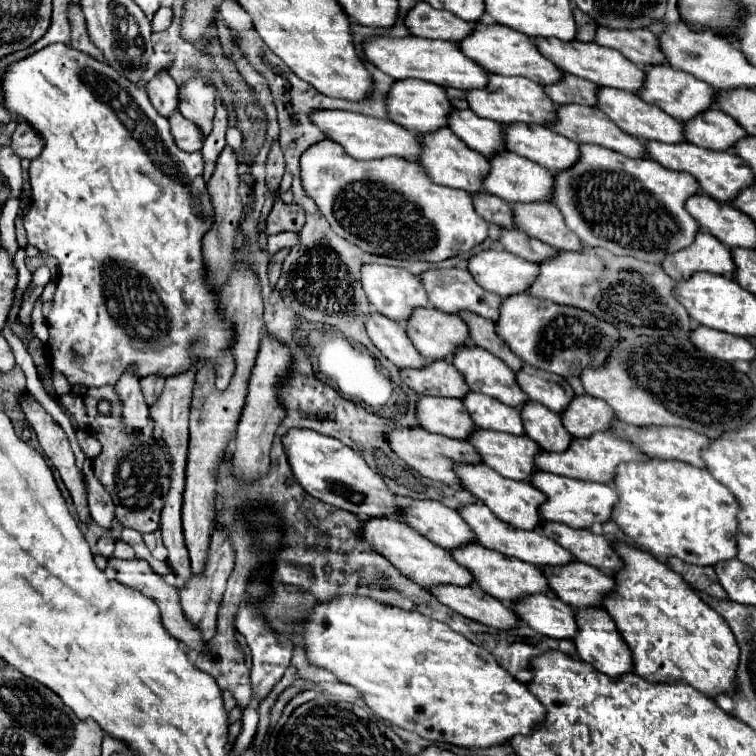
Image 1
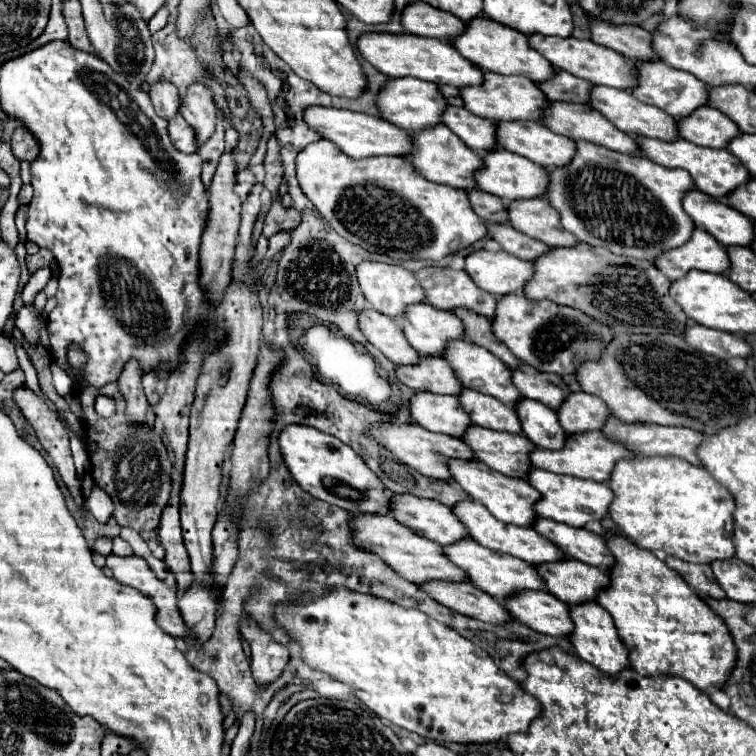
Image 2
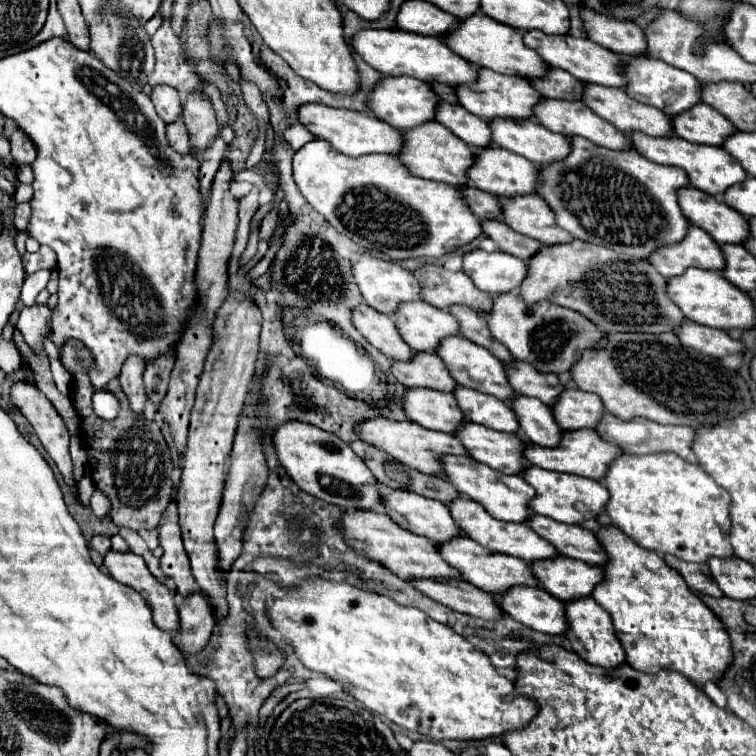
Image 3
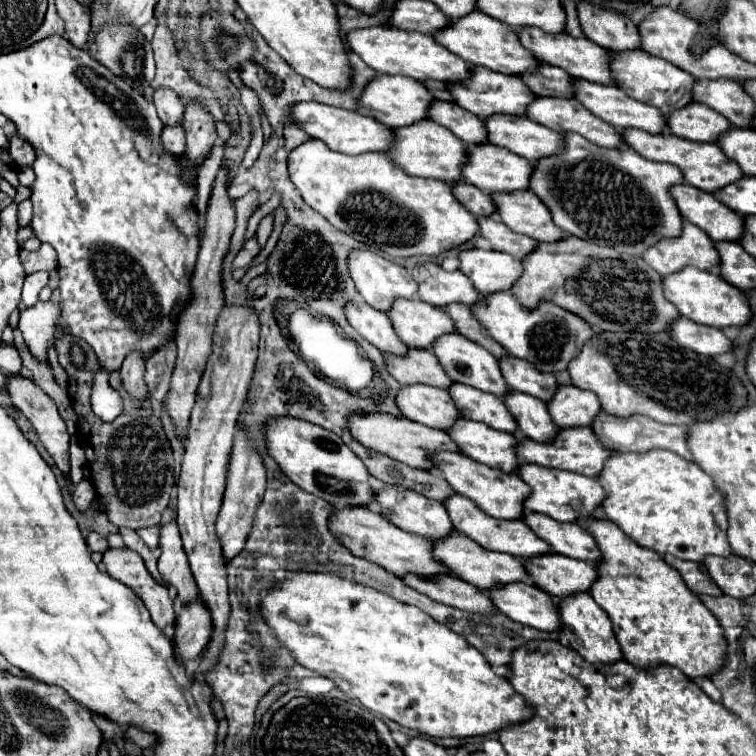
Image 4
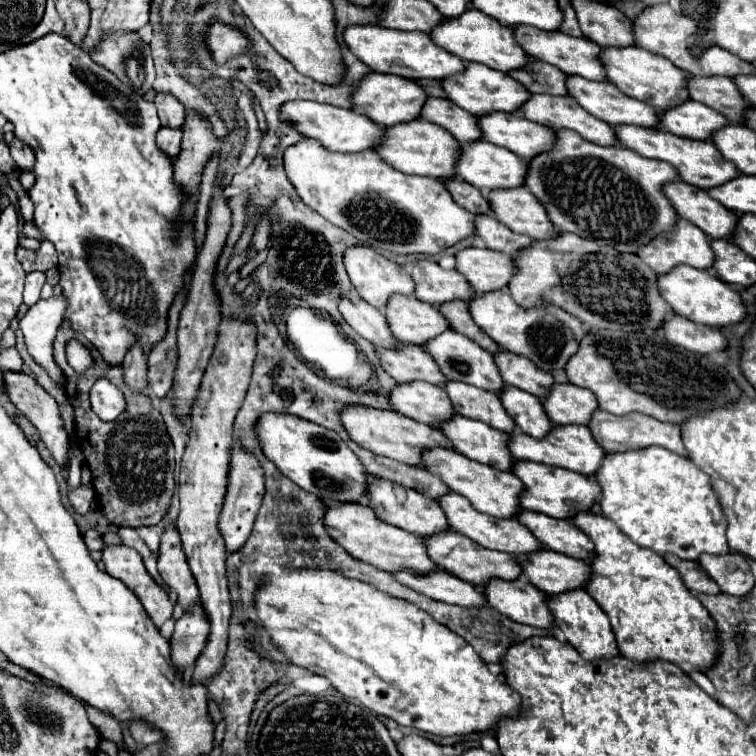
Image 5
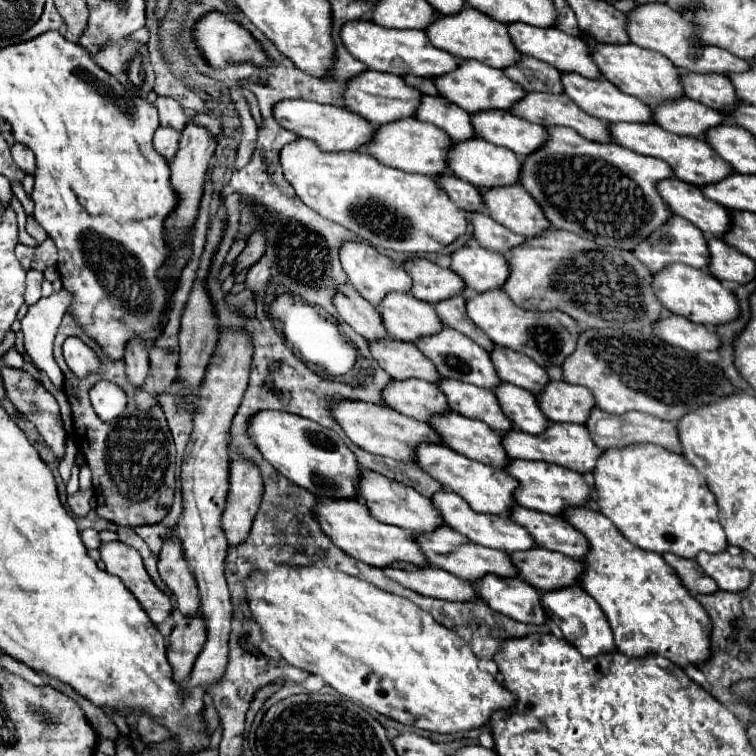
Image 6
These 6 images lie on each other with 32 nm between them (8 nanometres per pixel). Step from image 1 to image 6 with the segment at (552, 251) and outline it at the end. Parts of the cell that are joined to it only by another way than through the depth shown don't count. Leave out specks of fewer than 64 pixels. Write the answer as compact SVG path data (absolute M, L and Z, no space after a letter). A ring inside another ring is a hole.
M474 212L472 214L472 226L474 226L474 238L488 250L496 250L496 252L510 252L512 248L524 244L528 238L510 232L506 226L498 224L496 220L492 220L490 216L486 216L484 212Z

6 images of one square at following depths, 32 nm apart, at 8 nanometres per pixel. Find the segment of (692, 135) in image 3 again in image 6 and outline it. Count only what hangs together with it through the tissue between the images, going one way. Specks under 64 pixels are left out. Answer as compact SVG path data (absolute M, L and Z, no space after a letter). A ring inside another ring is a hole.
M680 98L654 108L654 122L664 130L690 138L704 138L710 128L724 124L724 116L696 100Z

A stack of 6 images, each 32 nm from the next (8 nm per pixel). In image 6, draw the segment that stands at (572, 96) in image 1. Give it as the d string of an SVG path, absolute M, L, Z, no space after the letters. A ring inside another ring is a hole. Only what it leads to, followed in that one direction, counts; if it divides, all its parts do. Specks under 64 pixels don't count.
M522 56L522 60L516 66L510 66L504 70L504 74L510 80L516 80L526 92L550 92L550 94L562 94L562 74L532 56Z

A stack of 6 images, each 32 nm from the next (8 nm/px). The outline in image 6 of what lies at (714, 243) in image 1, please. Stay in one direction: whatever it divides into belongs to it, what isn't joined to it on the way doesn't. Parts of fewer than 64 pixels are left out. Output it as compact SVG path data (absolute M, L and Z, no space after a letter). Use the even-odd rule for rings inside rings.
M674 216L660 232L652 234L644 244L638 244L634 250L634 256L642 264L646 264L652 272L660 272L662 268L666 268L674 262L682 262L682 264L688 264L694 268L706 268L710 262L708 238L704 236L704 232L700 228L690 224L688 220L682 220L680 216Z

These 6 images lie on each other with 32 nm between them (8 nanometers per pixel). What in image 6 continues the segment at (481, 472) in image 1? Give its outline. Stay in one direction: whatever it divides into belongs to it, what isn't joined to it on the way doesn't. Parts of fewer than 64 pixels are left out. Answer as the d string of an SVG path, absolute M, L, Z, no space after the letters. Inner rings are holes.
M420 444L416 464L424 468L430 476L436 476L436 480L440 480L446 490L460 494L476 512L486 512L494 516L510 516L514 508L514 492L518 488L518 480L510 476L506 470L470 460L454 452L452 448L446 448L440 444Z

